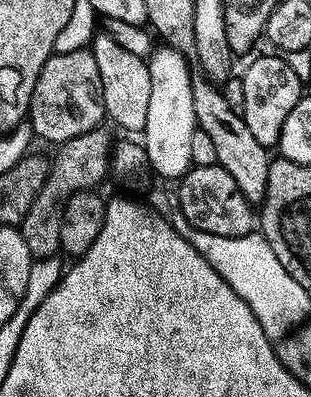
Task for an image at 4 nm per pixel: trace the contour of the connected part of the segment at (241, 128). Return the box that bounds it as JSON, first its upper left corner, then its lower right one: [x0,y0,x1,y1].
[192,76,272,204]

